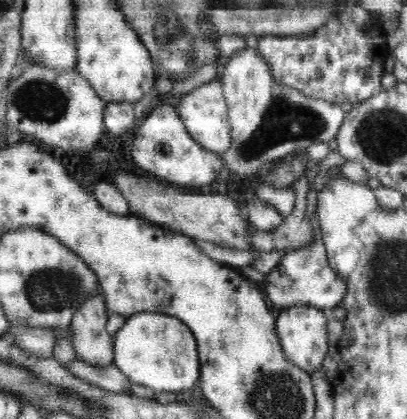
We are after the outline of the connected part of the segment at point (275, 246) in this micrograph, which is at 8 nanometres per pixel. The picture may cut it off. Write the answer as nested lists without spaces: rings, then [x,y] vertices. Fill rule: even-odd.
[[[305,174],[301,175],[292,184],[296,191],[296,199],[289,214],[282,223],[272,231],[257,229],[250,234],[250,247],[258,247],[265,252],[284,251],[284,249],[297,250],[308,247],[314,241],[314,227],[310,218],[306,216],[307,193],[310,185]]]

